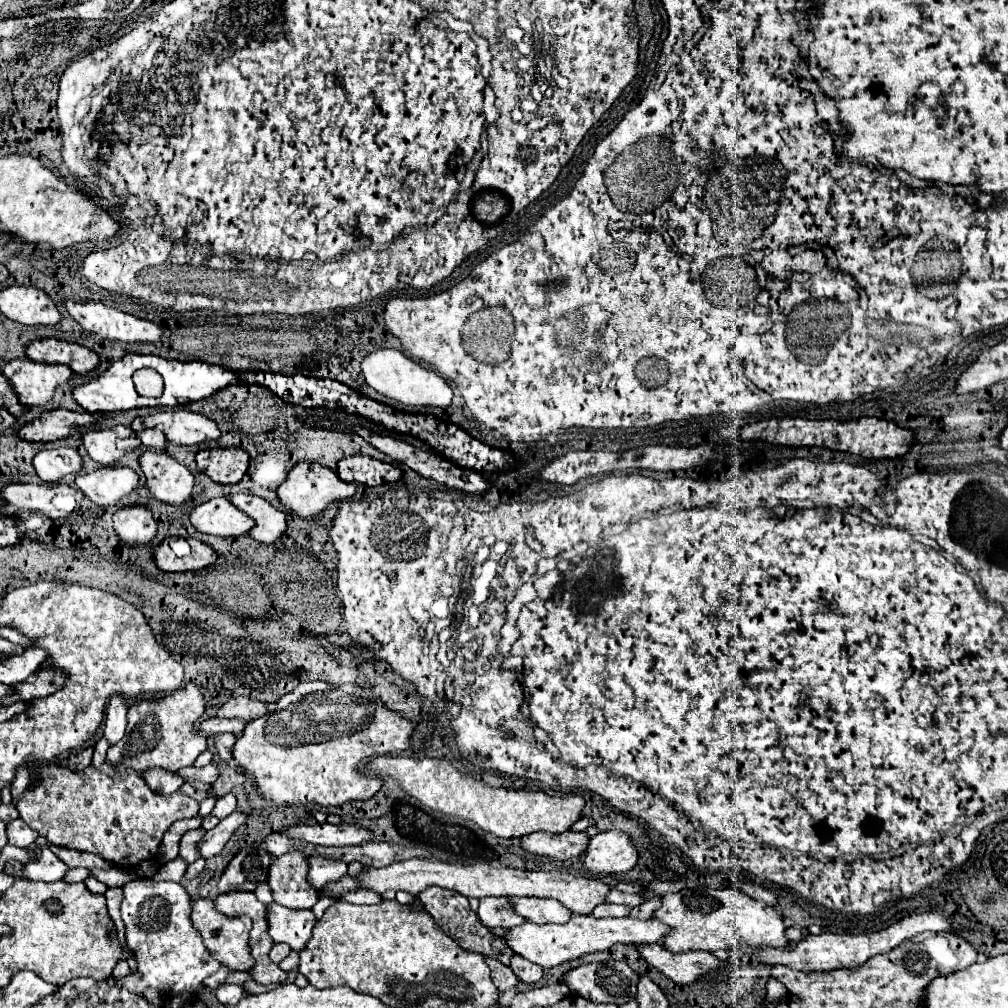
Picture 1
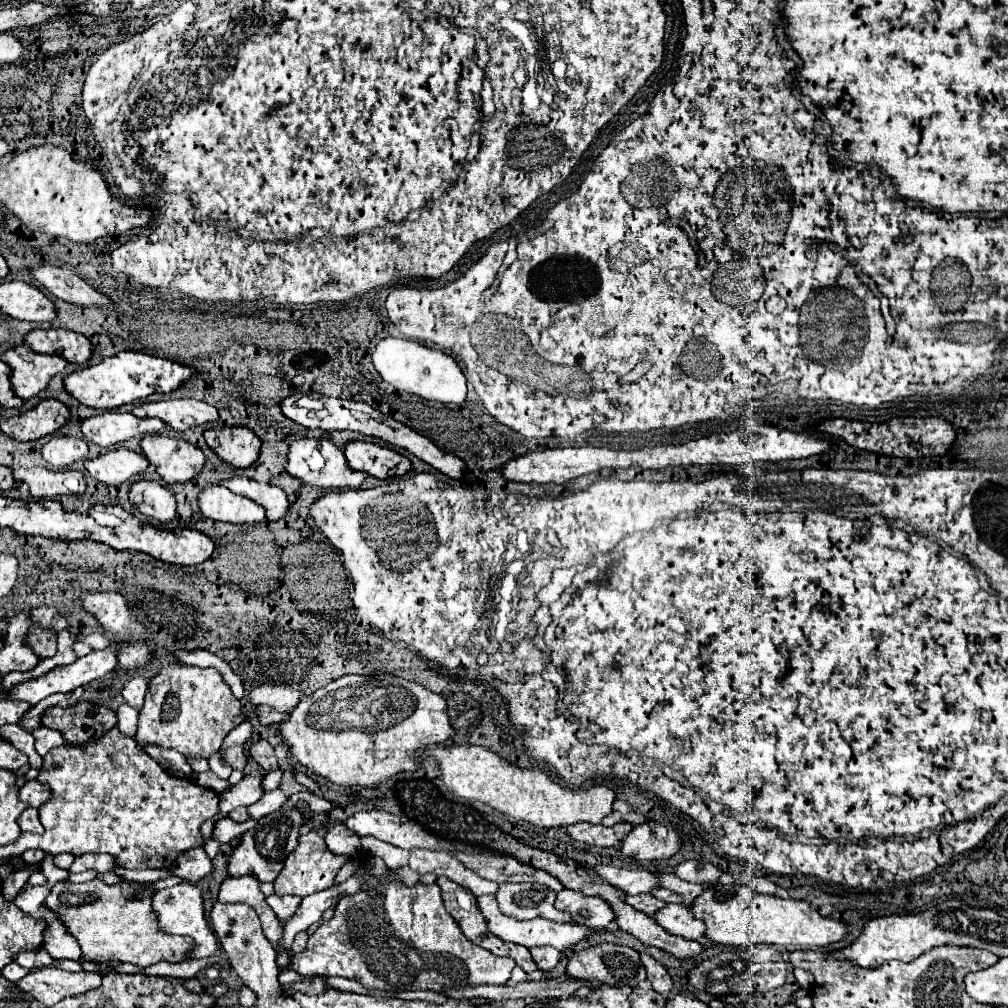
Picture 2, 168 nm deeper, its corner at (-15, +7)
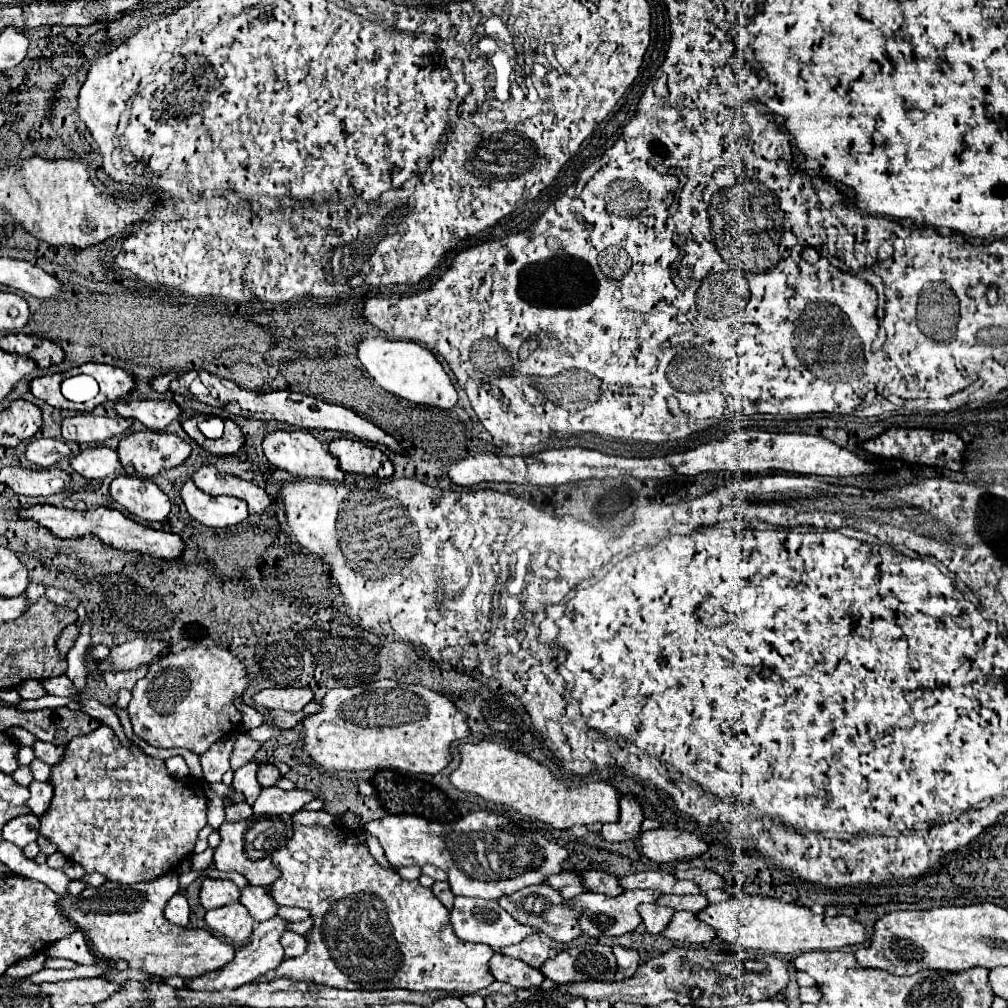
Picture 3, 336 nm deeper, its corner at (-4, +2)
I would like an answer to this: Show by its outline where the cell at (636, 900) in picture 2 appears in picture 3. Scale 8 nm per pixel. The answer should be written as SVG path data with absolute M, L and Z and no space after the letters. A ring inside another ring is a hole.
M644 904L640 906L640 916L650 934L660 934L670 924L674 910L660 904Z

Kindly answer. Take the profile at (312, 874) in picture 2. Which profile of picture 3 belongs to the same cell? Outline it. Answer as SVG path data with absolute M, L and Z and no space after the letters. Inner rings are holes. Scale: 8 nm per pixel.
M298 826L292 834L292 838L288 840L288 844L278 850L272 860L276 862L276 866L282 870L282 876L272 884L274 888L274 902L278 902L278 906L298 906L298 908L306 908L314 920L314 926L308 930L306 934L306 940L308 940L308 948L302 956L298 958L288 958L284 960L278 968L276 968L276 976L278 978L296 978L296 980L312 980L312 982L320 982L320 984L326 984L326 986L332 986L332 988L346 988L346 990L384 990L384 988L406 988L406 990L420 990L420 992L426 992L426 990L448 990L448 992L466 992L466 994L474 994L474 992L480 992L484 988L488 988L494 978L488 970L488 960L494 956L494 950L490 946L484 946L484 944L474 944L474 942L464 942L460 938L456 938L456 934L452 934L452 926L448 922L448 910L438 902L438 898L432 894L430 888L424 888L420 886L418 880L410 882L410 880L404 880L400 878L400 874L396 870L390 870L390 868L384 868L380 866L368 852L368 846L366 844L360 844L356 840L356 834L352 830L348 830L348 834L344 832L348 828L340 828L340 826L334 826L334 828L322 828L322 826Z

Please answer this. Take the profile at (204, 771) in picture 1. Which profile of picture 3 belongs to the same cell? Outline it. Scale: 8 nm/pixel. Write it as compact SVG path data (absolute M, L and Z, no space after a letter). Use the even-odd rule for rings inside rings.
M238 734L234 752L232 752L232 756L230 756L230 766L232 766L232 770L238 770L238 768L244 766L246 762L250 762L260 748L262 748L262 742L252 740L248 734Z

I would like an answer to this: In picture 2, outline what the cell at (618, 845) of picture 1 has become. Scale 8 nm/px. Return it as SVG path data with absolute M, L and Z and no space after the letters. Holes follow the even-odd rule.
M651 821L633 825L621 841L621 857L633 859L667 859L681 847L679 835L667 821Z

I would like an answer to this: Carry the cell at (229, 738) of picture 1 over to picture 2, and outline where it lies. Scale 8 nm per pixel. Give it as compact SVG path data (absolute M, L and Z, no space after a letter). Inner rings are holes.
M257 739L251 747L249 747L249 757L261 765L265 771L271 771L273 765L277 765L277 759L273 755L273 747L267 739Z

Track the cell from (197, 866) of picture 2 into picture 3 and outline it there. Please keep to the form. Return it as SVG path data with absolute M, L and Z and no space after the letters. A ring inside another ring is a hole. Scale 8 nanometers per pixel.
M213 848L204 850L202 854L192 854L190 860L194 864L192 870L206 870L206 868L210 868L210 864L213 862Z

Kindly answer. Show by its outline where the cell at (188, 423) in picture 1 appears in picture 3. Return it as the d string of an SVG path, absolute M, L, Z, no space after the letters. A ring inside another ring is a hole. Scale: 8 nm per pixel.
M132 400L116 402L116 412L124 418L136 418L152 430L164 430L172 420L180 416L180 408L172 400Z

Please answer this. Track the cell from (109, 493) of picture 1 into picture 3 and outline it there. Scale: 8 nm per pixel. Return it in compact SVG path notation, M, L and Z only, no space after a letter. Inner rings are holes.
M88 446L74 458L70 458L70 466L84 478L106 478L132 474L132 466L122 466L118 454L106 446Z

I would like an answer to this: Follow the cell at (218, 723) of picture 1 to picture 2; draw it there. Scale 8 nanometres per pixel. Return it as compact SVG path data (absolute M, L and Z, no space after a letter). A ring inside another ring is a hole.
M253 707L253 713L261 725L271 725L271 723L279 723L287 719L287 713L279 713L271 707Z

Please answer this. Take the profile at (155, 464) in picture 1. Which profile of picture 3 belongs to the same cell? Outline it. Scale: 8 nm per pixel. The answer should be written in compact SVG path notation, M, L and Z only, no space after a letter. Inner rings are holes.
M140 430L122 438L116 452L124 466L132 462L140 476L150 478L180 466L190 454L190 444L180 440L176 434Z

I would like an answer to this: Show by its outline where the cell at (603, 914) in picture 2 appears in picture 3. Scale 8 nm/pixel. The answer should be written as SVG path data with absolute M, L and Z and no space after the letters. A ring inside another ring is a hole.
M626 890L616 898L610 898L610 896L604 896L604 894L596 894L596 892L586 892L586 894L580 894L580 896L572 898L572 900L568 900L568 902L572 902L572 906L582 910L582 918L580 918L582 932L588 934L588 936L598 938L602 934L622 936L622 934L634 932L638 928L638 924L642 922L638 906L644 904L644 902L654 904L660 896L662 896L662 892L658 892L658 890Z

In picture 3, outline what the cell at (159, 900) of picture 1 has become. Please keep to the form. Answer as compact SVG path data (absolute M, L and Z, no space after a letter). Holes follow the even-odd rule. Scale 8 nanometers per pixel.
M174 894L166 908L164 908L164 914L166 918L172 922L172 924L178 924L178 926L188 926L188 916L190 916L190 908L188 908L188 902L182 894Z

